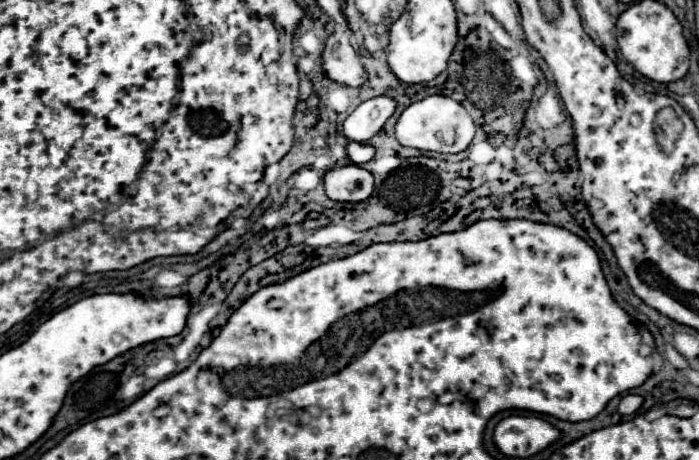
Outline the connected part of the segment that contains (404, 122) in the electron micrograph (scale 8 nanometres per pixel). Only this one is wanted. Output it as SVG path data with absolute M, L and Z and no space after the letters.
M431 95L423 101L409 105L397 125L395 135L401 145L415 147L419 151L437 151L437 153L461 153L469 147L475 137L475 123L469 113L461 105L453 105L455 101L443 95Z

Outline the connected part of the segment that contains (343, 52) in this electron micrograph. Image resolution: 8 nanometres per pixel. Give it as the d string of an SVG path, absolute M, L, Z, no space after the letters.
M337 31L327 39L323 53L323 69L329 79L347 85L361 87L365 81L365 69L359 61L359 55L349 43L349 31Z

